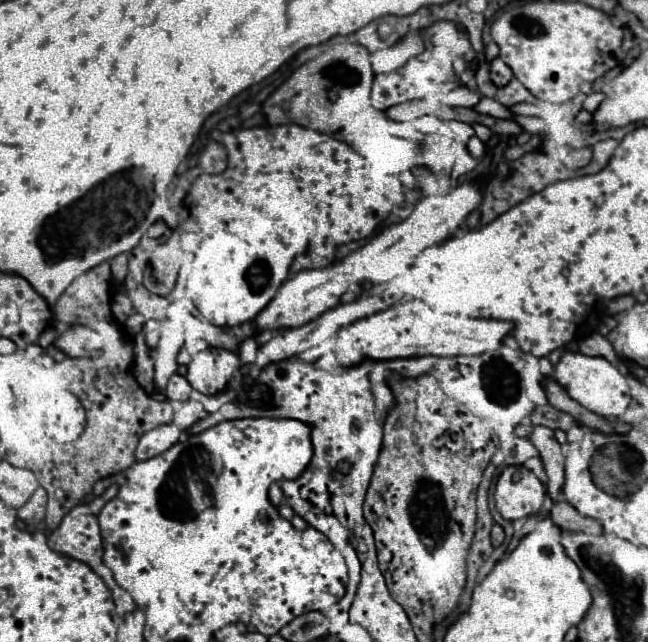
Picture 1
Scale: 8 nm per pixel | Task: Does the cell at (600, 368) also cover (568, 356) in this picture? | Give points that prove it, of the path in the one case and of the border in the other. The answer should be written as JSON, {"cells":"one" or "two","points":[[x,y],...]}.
{"cells":"one","points":[[584,363]]}

